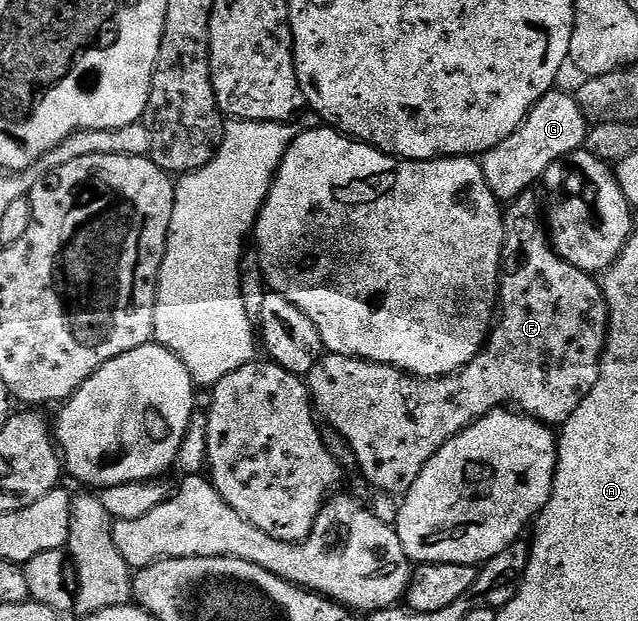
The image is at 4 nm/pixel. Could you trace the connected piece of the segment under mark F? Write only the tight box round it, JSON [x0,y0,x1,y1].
[308,191,610,495]

